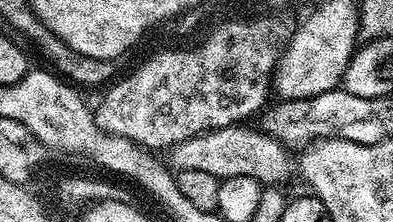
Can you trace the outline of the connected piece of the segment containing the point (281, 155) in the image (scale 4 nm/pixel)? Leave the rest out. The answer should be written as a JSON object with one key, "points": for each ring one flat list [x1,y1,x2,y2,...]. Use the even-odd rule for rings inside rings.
{"points":[[233,124,227,128,217,128,211,132,201,132,199,136,193,136,184,142,175,144,168,152,168,156,170,156,170,161,168,161,169,167,178,172,183,172,184,170,204,170,207,174,216,174,221,181,228,179,230,176,243,176,244,178,256,178,258,183,263,186,285,185,285,180,290,176,290,168,292,172,291,161,290,164,286,161,287,145,283,144,281,140,274,139,265,130,257,132,254,128,246,127,250,126]]}

